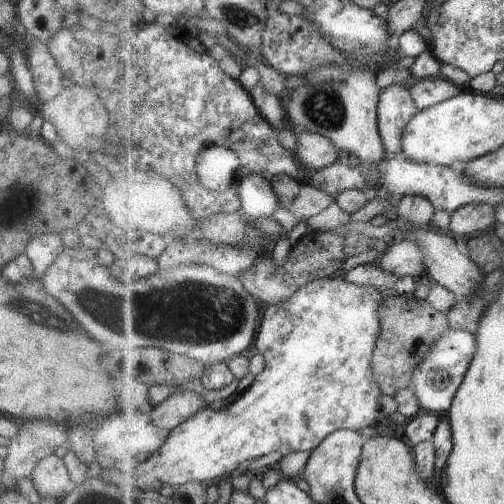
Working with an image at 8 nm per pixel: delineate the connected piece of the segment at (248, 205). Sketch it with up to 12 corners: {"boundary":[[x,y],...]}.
{"boundary":[[264,174],[238,182],[244,214],[272,216],[282,207]]}

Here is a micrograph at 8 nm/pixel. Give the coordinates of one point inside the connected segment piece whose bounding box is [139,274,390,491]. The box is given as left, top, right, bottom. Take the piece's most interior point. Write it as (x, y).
(319, 345)

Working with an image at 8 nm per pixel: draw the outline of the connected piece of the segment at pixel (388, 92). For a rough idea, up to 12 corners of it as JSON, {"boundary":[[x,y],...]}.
{"boundary":[[404,83],[384,89],[382,139],[401,156],[404,130],[421,111]]}

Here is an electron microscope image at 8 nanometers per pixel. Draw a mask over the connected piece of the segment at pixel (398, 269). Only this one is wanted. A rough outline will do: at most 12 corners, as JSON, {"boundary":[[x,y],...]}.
{"boundary":[[410,240],[388,248],[374,264],[398,277],[424,279],[421,249]]}

